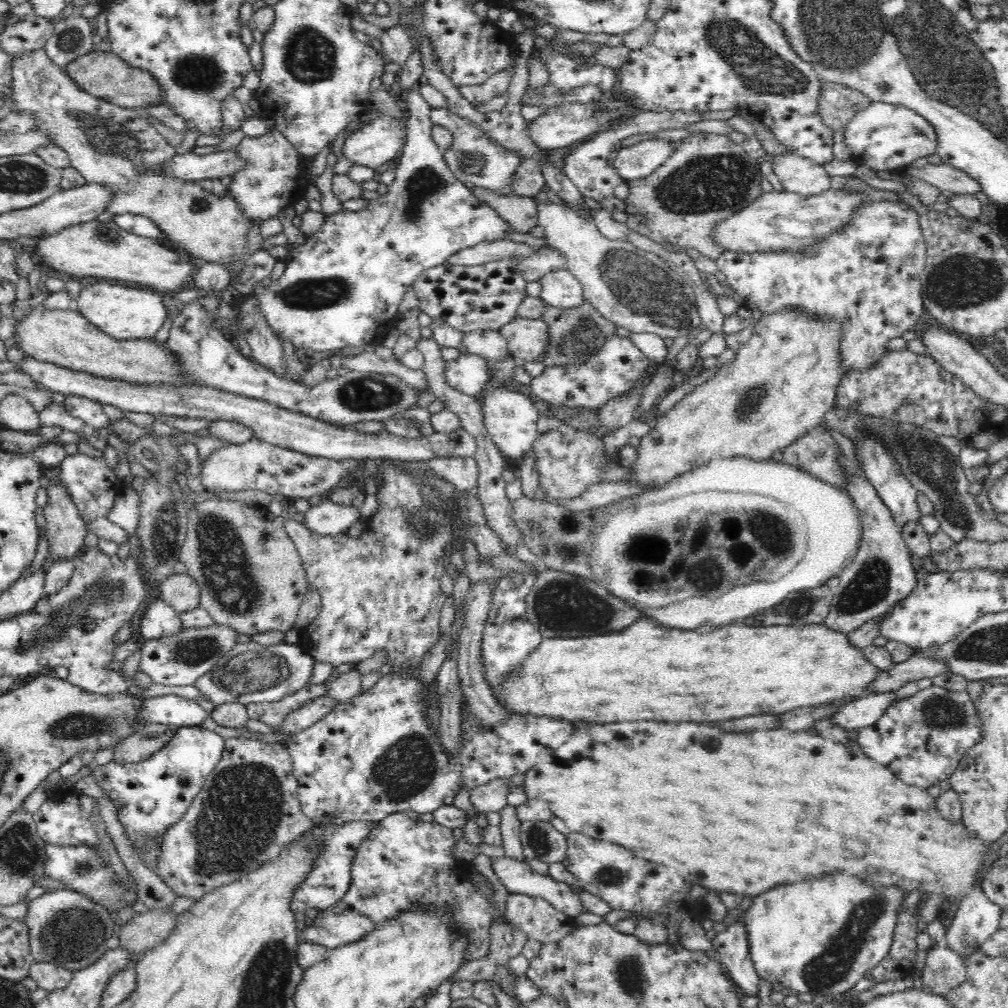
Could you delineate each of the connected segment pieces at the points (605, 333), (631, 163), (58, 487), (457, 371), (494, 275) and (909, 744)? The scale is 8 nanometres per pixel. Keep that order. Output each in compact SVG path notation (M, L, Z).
M588 300L574 308L556 308L547 305L541 319L549 328L547 347L539 358L545 366L565 366L582 363L598 352L611 336L616 335L617 324L604 318Z
M647 139L629 146L619 154L613 166L626 183L648 176L673 155L678 142Z
M56 467L56 470L57 482L48 487L48 503L43 508L47 521L45 534L53 559L73 561L85 545L88 531L78 509L71 503L71 497L64 491L62 481L59 480L59 468Z
M461 353L455 360L446 361L443 369L444 382L458 392L476 397L488 388L491 377L490 362L472 353Z
M506 258L492 264L478 266L438 265L422 272L412 284L419 299L419 310L433 319L442 319L461 333L474 331L500 330L517 314L523 298L526 298L526 283L516 265L524 258Z
M932 684L919 690L913 696L896 700L876 724L857 731L857 744L866 756L886 767L888 771L892 771L904 784L925 790L934 784L939 785L942 780L949 779L952 773L959 768L966 752L969 752L970 748L982 740L984 718L980 716L967 690L954 692L951 689Z

